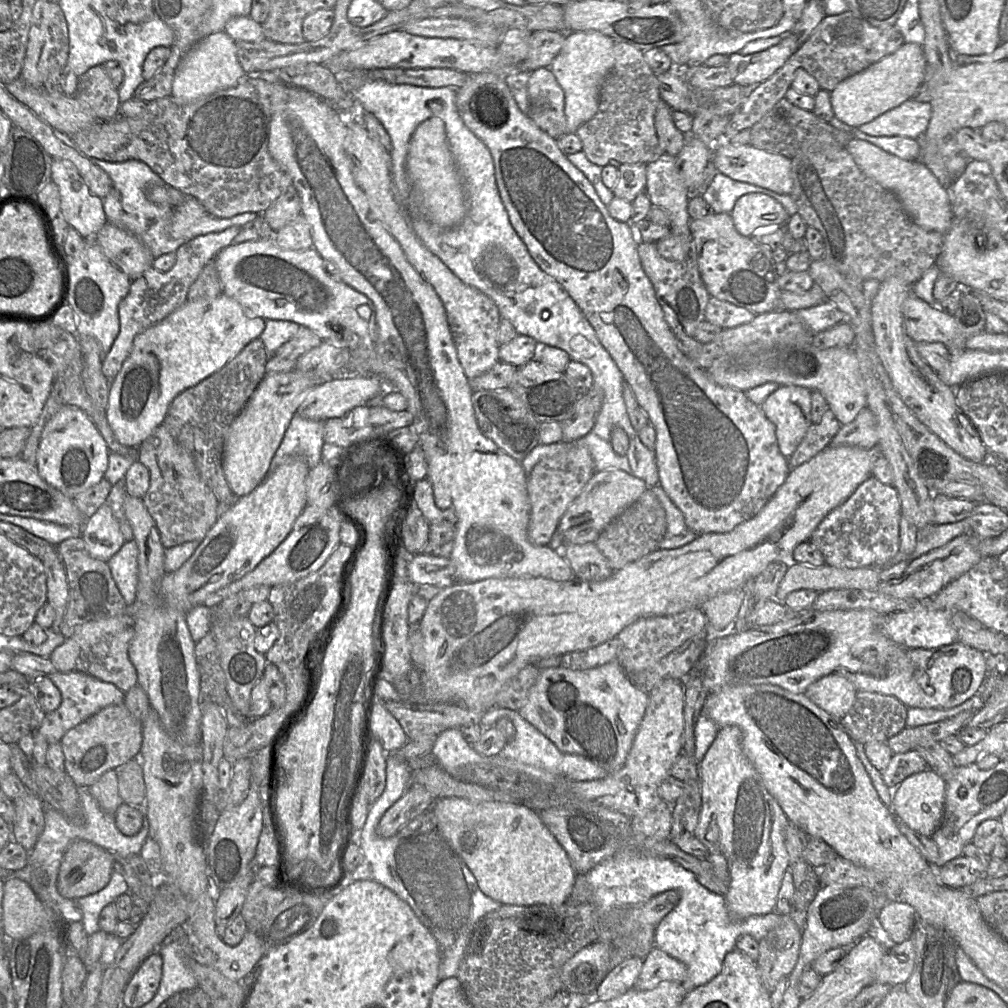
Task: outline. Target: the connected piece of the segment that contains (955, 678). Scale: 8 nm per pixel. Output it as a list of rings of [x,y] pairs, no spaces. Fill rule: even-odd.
[[[954,642],[936,649],[900,649],[890,661],[884,677],[852,673],[844,669],[836,672],[851,682],[858,692],[893,696],[906,707],[948,709],[978,693],[988,674],[988,657],[975,648]]]

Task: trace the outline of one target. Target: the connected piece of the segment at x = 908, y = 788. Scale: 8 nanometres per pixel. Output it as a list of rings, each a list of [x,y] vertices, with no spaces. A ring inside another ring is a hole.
[[[932,769],[912,774],[893,790],[891,811],[896,819],[911,829],[924,836],[931,837],[943,818],[945,790],[945,780]]]

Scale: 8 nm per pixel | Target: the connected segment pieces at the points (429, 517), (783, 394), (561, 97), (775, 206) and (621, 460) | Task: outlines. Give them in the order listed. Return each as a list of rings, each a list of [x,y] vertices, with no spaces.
[[[423,478],[411,487],[411,496],[416,507],[429,524],[456,524],[457,515],[453,509],[440,509],[435,504],[430,481]]]
[[[780,386],[761,408],[775,425],[780,452],[790,458],[812,423],[812,391],[801,386]]]
[[[549,67],[531,72],[527,116],[554,139],[567,133],[565,94]]]
[[[762,193],[741,196],[730,215],[737,232],[754,239],[760,231],[774,231],[790,218],[777,200]]]
[[[590,431],[582,438],[576,440],[587,445],[594,461],[595,472],[606,469],[619,469],[631,472],[627,455],[618,455],[613,450],[611,441],[606,441]]]

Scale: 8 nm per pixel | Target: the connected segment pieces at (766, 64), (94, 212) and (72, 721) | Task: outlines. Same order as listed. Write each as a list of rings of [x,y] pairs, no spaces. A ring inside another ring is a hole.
[[[789,32],[782,36],[778,44],[766,50],[747,55],[738,52],[730,54],[726,65],[733,83],[756,86],[781,68],[800,46],[793,33]]]
[[[54,159],[51,180],[59,188],[61,211],[67,223],[86,240],[93,240],[108,222],[103,199],[91,192],[70,161]]]
[[[56,671],[47,676],[49,676],[62,695],[59,707],[54,711],[46,713],[44,721],[39,728],[49,744],[60,742],[68,730],[82,723],[102,708],[112,704],[124,703],[124,692],[114,684],[99,680],[87,673],[79,671]]]

